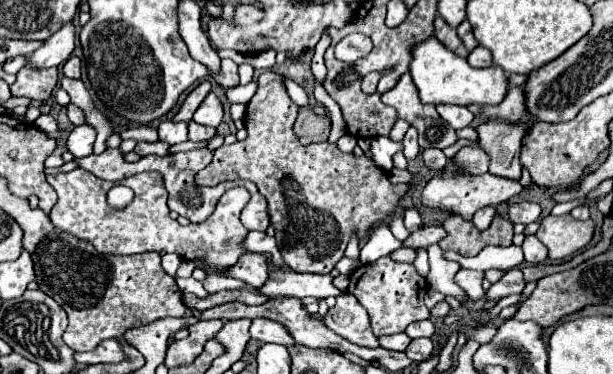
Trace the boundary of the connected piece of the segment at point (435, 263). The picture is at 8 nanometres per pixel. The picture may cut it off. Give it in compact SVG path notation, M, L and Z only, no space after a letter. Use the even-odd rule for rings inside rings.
M430 245L428 255L430 255L430 273L426 277L428 285L444 295L452 295L464 305L468 301L468 295L466 291L462 291L462 287L454 285L454 275L460 269L460 263L444 259L442 249L438 245Z

